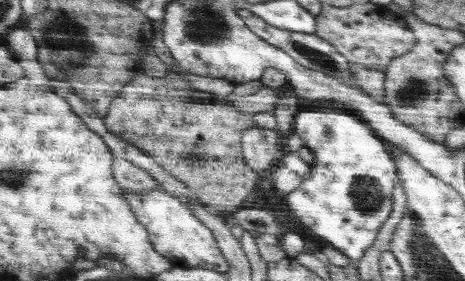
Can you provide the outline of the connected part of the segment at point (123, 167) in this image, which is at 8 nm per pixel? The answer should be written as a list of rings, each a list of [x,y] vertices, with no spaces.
[[[120,157],[116,160],[116,180],[120,180],[120,184],[128,188],[126,190],[135,193],[149,193],[156,189],[164,189],[163,184],[160,184],[146,168],[140,168],[137,164],[122,160]]]

